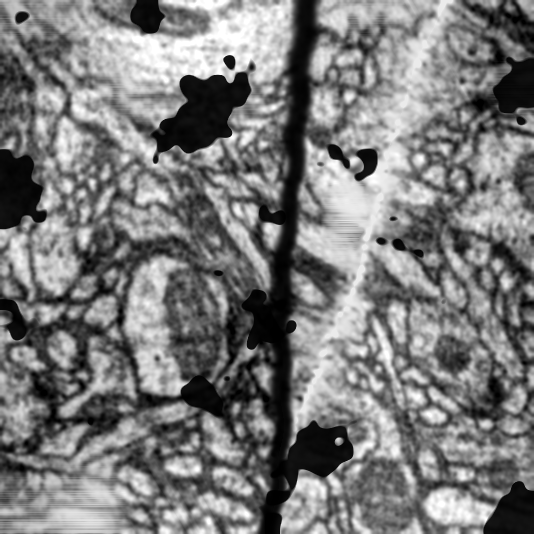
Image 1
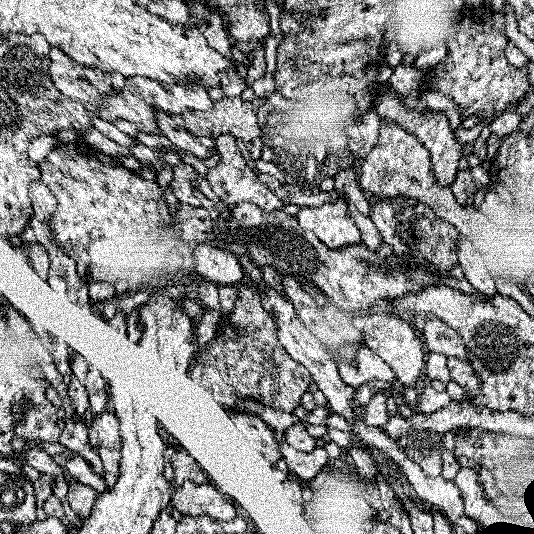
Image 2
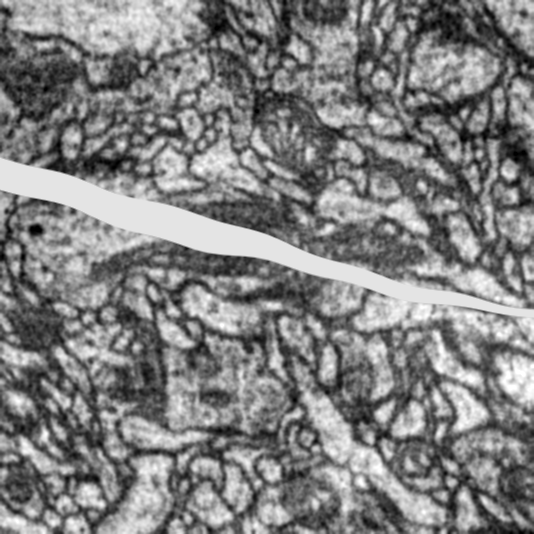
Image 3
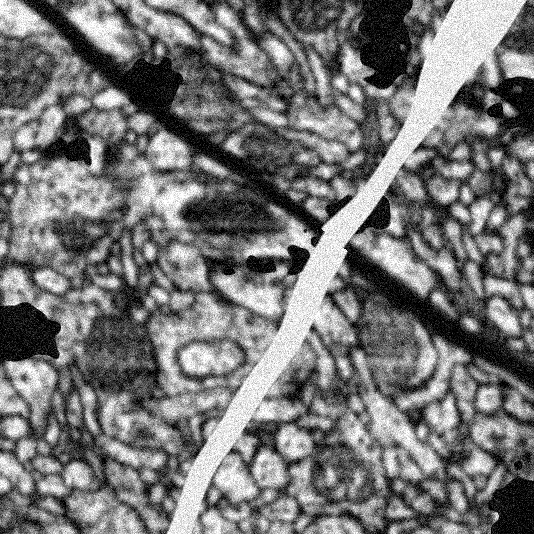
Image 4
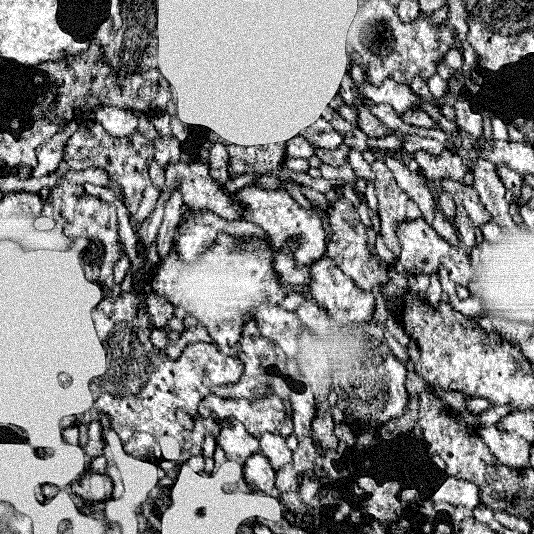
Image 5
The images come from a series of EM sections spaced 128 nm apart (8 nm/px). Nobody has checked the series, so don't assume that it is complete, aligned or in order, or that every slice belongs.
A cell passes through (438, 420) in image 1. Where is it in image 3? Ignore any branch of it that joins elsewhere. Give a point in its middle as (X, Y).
(473, 332)

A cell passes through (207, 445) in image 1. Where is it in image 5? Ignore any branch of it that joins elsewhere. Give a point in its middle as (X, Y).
(259, 475)

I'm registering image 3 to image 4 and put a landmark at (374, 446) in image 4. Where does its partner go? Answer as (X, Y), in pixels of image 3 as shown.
(338, 469)

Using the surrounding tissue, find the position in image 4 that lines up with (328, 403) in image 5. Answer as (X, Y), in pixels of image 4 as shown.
(356, 378)

